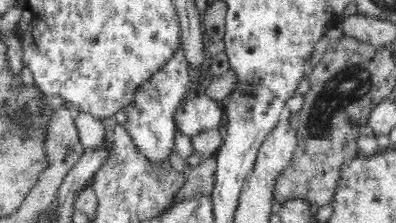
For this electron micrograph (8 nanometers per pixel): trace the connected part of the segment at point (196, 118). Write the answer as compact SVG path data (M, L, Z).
M201 92L196 97L190 97L181 102L177 107L174 114L174 123L176 126L176 132L187 136L188 139L193 141L196 137L211 129L217 129L221 127L222 120L224 118L225 107L224 104L212 99L207 94Z

